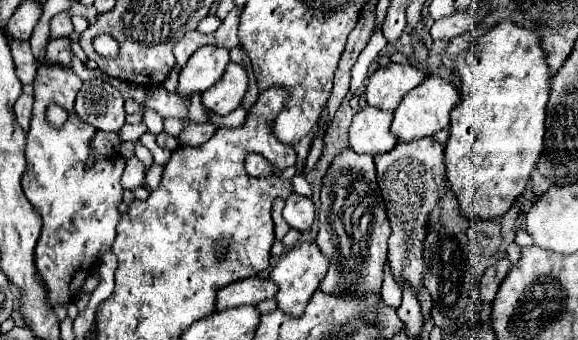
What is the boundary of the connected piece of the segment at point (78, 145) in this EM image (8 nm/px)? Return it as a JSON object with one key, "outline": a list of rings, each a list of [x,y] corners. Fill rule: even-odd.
{"outline":[[[41,60],[37,76],[33,80],[35,106],[31,116],[31,128],[27,132],[27,170],[23,174],[21,186],[27,200],[43,218],[41,238],[35,246],[35,266],[39,276],[47,284],[47,298],[51,306],[67,306],[73,300],[85,278],[93,272],[97,256],[111,250],[111,244],[115,240],[115,228],[121,218],[117,204],[123,198],[123,188],[119,182],[125,160],[119,156],[101,158],[91,168],[85,168],[89,156],[89,140],[97,130],[85,124],[77,116],[77,112],[73,112],[73,104],[81,84],[81,78],[71,68],[47,64],[45,60]],[[49,104],[59,104],[67,110],[69,118],[63,126],[55,128],[49,124]]]}

